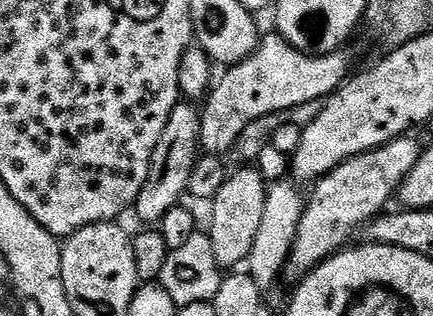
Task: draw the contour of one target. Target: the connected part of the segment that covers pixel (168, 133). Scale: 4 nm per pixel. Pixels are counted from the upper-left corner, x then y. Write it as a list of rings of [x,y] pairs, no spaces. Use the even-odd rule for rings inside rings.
[[[190,102],[176,104],[171,111],[169,122],[166,122],[166,127],[158,138],[146,182],[140,187],[138,198],[132,205],[132,210],[140,220],[153,220],[153,222],[163,220],[165,214],[177,207],[187,193],[189,176],[200,152],[200,112],[193,106],[195,105]]]

